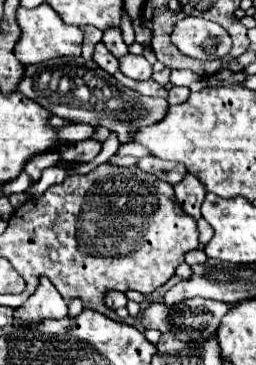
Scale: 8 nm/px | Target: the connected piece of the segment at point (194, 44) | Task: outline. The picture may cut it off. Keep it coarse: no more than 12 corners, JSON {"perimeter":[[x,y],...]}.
{"perimeter":[[199,17],[175,23],[173,45],[187,57],[207,59],[201,43],[219,41],[215,57],[225,57],[231,37]]}

